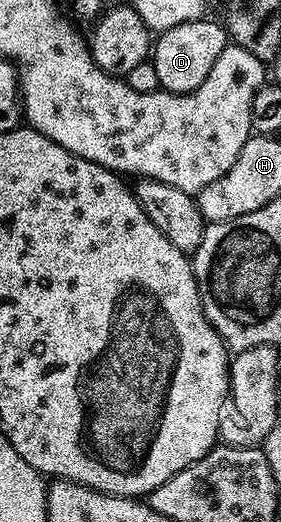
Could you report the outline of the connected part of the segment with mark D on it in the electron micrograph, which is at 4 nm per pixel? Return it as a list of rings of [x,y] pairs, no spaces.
[[[211,19],[191,21],[155,38],[150,60],[154,71],[158,71],[158,83],[166,93],[192,93],[204,82],[206,75],[218,63],[218,55],[230,44],[227,28]]]

